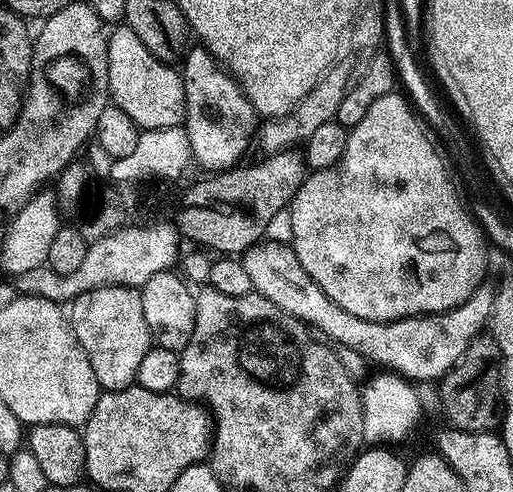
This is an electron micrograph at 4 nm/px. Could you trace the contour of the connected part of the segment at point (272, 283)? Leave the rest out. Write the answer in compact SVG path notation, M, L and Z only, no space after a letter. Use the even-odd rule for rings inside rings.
M261 240L244 251L242 261L255 293L282 308L282 312L303 322L329 343L337 347L345 346L377 362L385 371L395 372L407 380L417 378L420 382L428 382L431 378L443 378L450 367L464 355L472 340L485 333L496 303L497 291L491 290L488 284L482 284L461 306L444 310L441 314L421 314L419 318L403 318L397 322L371 322L334 304L334 300L330 300L330 296L318 288L306 268L302 268L298 256L287 242Z

